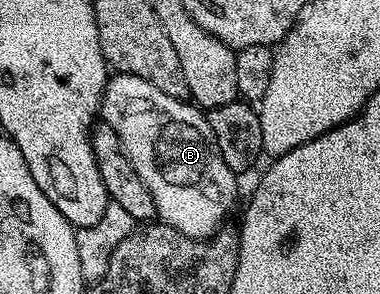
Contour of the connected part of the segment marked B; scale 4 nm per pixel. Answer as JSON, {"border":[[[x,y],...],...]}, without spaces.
{"border":[[[116,72],[103,92],[101,119],[109,123],[113,131],[117,131],[117,139],[121,139],[125,155],[129,155],[129,163],[133,163],[133,171],[141,175],[141,183],[145,183],[153,195],[155,212],[162,224],[198,241],[208,240],[224,228],[226,221],[223,220],[235,205],[239,185],[235,182],[238,181],[236,173],[225,167],[225,159],[221,159],[221,151],[217,151],[217,143],[204,110],[190,100],[157,91],[153,83],[145,83],[145,79],[137,75]]]}

